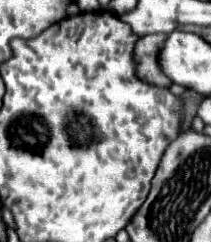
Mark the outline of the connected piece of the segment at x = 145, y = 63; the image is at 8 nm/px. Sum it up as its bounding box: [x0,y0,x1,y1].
[134,34,172,86]

